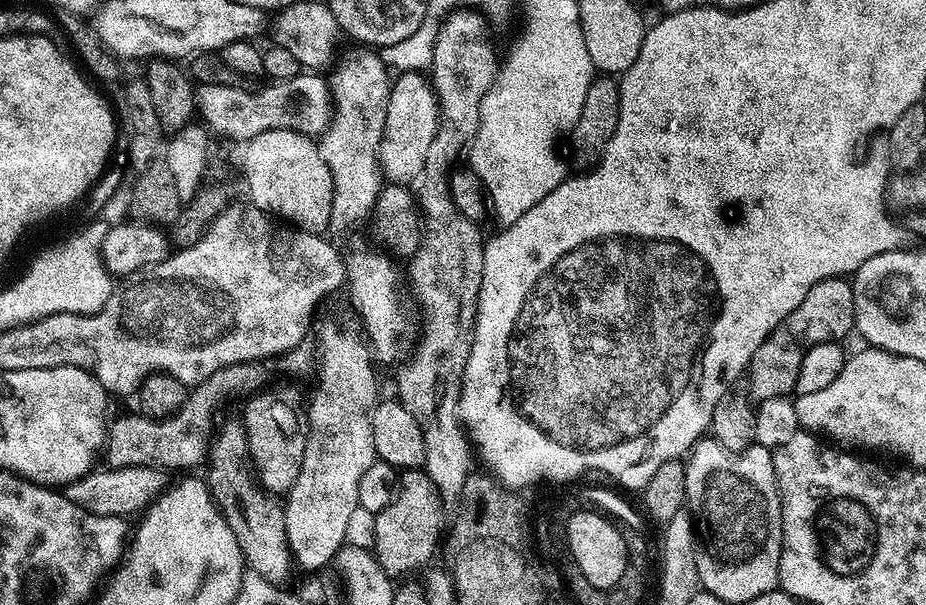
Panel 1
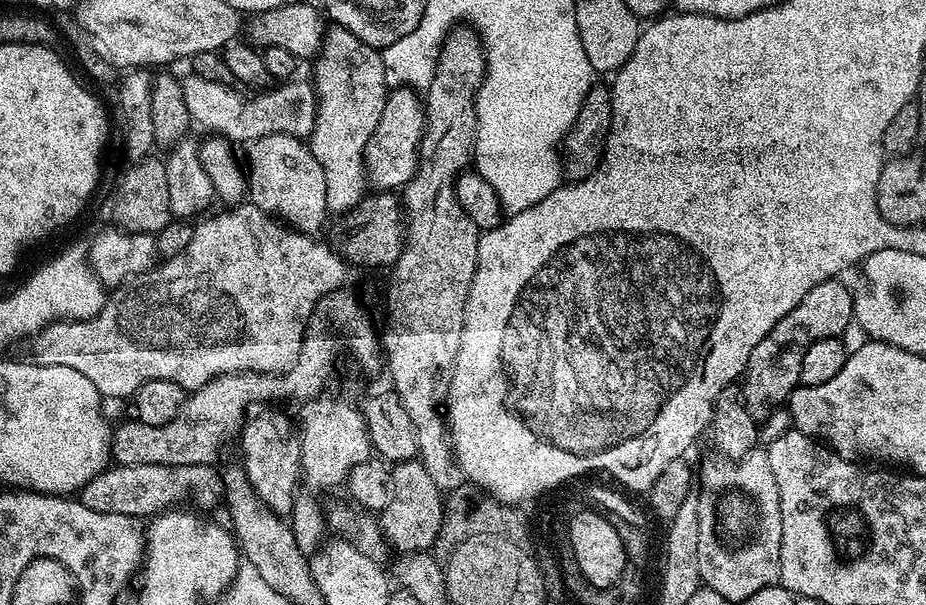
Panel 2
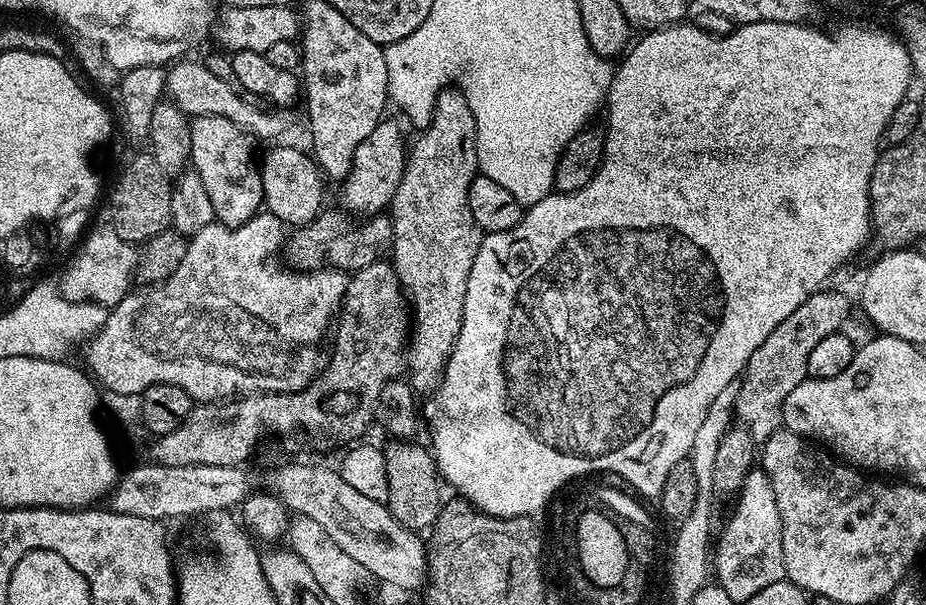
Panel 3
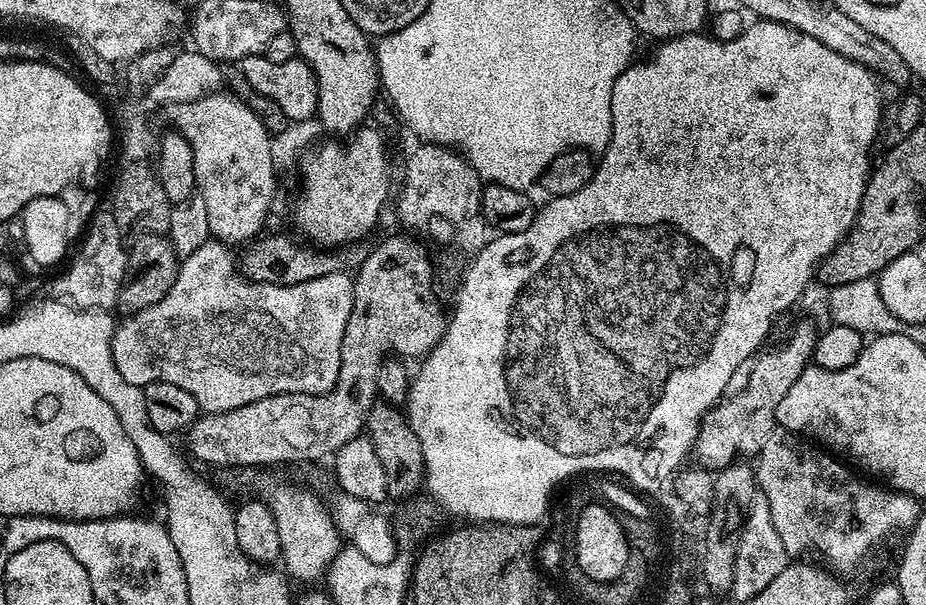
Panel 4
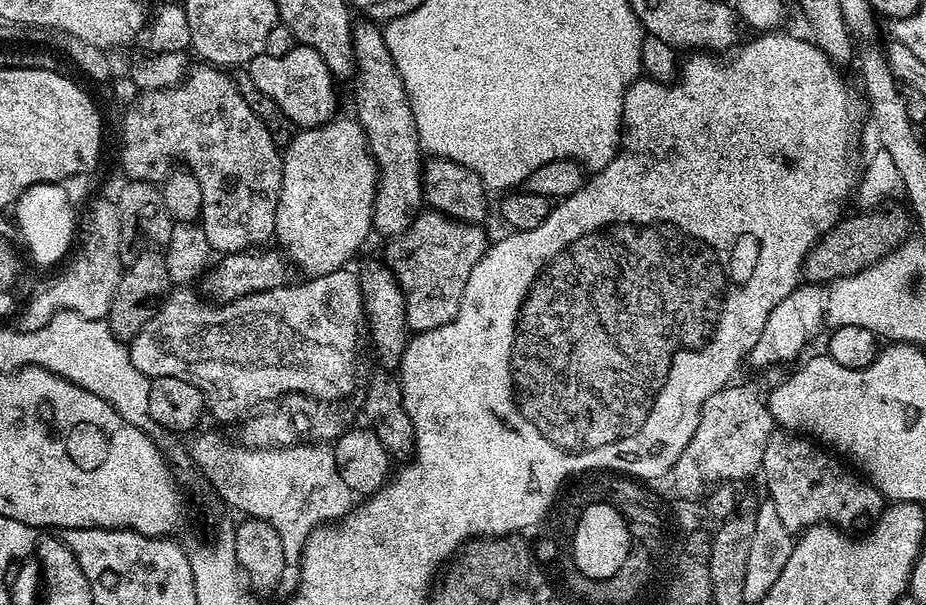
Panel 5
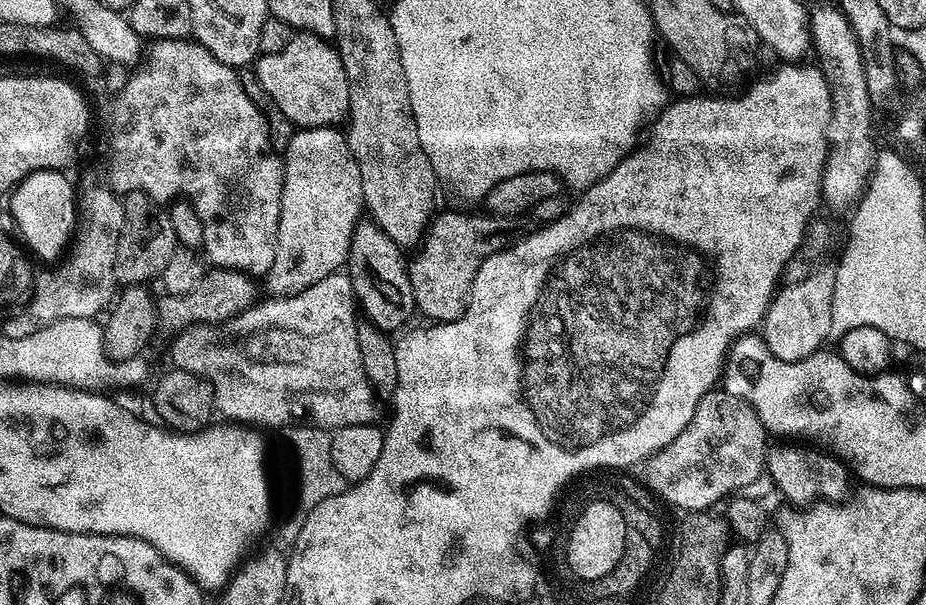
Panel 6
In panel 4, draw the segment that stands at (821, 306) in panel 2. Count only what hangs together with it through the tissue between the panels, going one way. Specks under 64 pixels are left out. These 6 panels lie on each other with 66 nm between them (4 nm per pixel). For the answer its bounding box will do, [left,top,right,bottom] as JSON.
[694,320,818,470]

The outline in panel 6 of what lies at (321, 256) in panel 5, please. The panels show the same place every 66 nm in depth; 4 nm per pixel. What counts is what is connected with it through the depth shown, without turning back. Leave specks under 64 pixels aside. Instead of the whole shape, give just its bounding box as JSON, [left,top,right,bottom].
[266,127,365,297]

